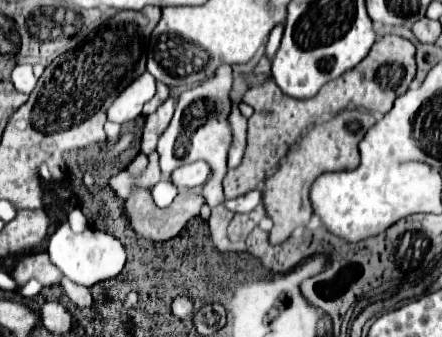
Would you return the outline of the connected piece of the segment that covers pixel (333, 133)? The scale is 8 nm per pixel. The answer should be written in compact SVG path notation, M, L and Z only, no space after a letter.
M347 109L337 113L333 119L315 125L295 147L287 153L287 161L279 165L279 169L265 179L263 187L263 207L267 217L273 221L269 231L271 245L283 243L297 227L305 227L313 215L311 201L309 201L309 187L311 183L327 171L343 171L355 169L359 165L359 151L357 145L365 137L367 129L375 123L371 113L359 109Z

